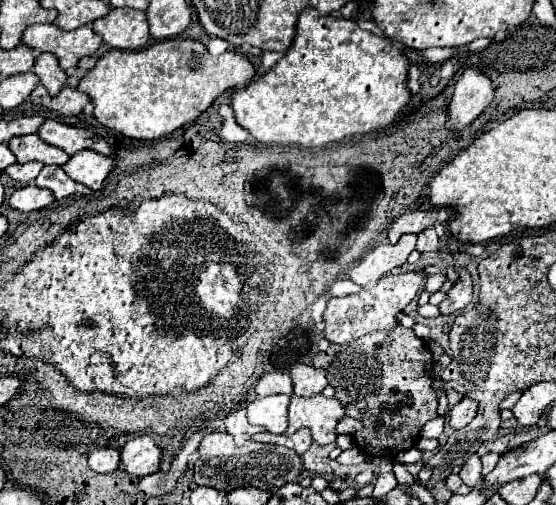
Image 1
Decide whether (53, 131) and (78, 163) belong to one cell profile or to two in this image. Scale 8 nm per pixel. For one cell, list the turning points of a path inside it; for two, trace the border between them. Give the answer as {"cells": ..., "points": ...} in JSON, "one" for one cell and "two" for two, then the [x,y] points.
{"cells":"two","points":[[70,155],[76,154],[81,150],[91,149],[95,150],[95,152],[105,154],[105,156],[113,156]]}

